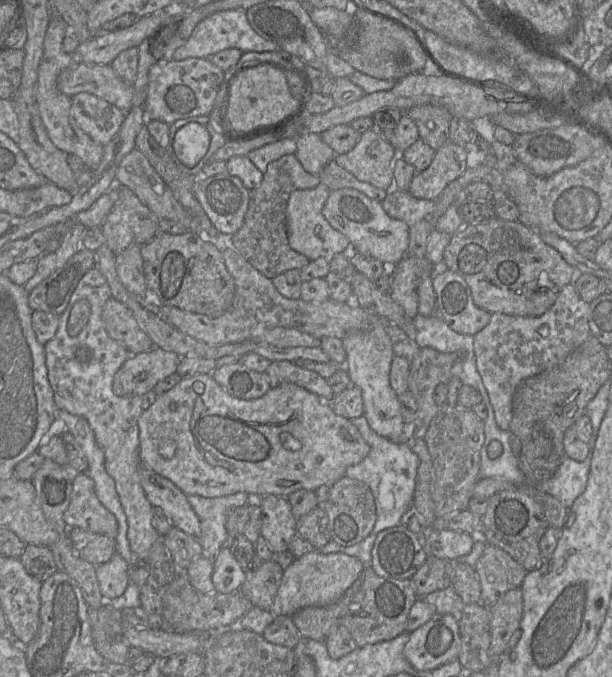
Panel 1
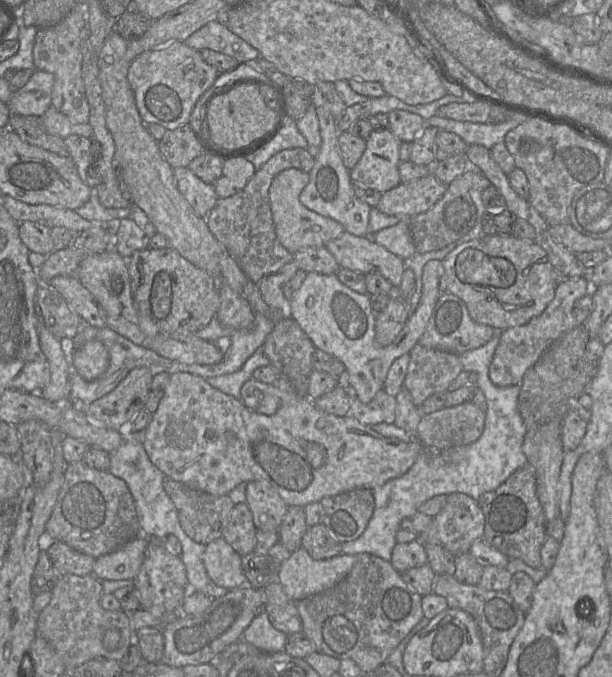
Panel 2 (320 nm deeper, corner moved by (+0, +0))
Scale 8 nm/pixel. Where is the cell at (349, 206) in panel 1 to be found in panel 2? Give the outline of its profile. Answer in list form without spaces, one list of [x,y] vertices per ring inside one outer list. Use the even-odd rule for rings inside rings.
[[[316,108],[321,145],[314,156],[314,166],[309,172],[309,182],[300,194],[301,203],[308,209],[339,222],[355,236],[370,236],[369,217],[372,207],[358,199],[354,182],[342,160],[338,143],[339,131],[333,116],[324,108]]]

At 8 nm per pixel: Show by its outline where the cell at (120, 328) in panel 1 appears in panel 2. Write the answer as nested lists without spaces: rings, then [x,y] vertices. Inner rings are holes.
[[[56,276],[49,284],[61,294],[85,325],[95,328],[106,327],[98,303],[77,276]]]

